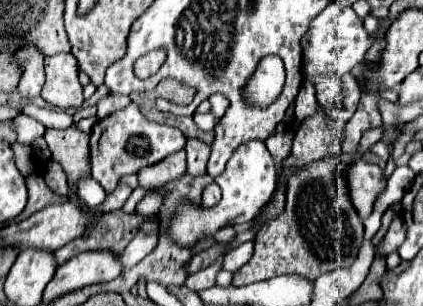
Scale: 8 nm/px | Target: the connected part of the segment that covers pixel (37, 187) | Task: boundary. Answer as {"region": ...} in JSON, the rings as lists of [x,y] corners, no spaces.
{"region":[[[36,161],[36,165],[38,165],[38,171],[40,171],[40,173],[34,173],[34,175],[30,175],[30,177],[26,179],[28,195],[30,195],[30,197],[28,197],[28,205],[26,205],[26,209],[20,213],[20,217],[22,217],[22,219],[26,219],[26,217],[30,217],[32,213],[36,213],[36,211],[44,209],[46,205],[66,201],[64,197],[58,197],[56,193],[52,193],[52,191],[46,187],[44,177],[42,177],[44,165],[42,165],[42,163],[38,163],[38,161]]]}

